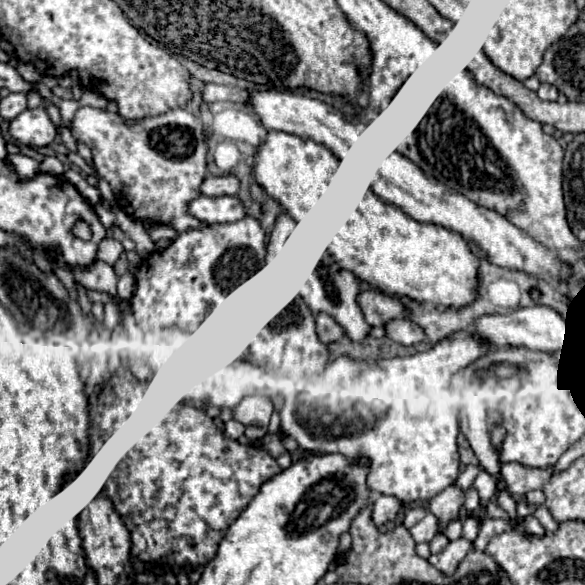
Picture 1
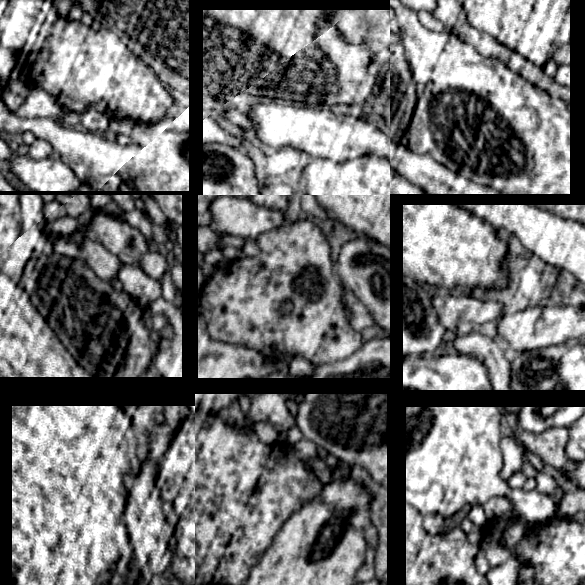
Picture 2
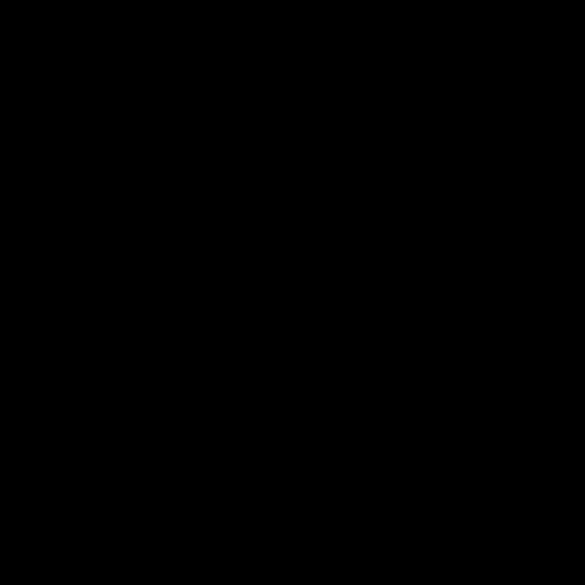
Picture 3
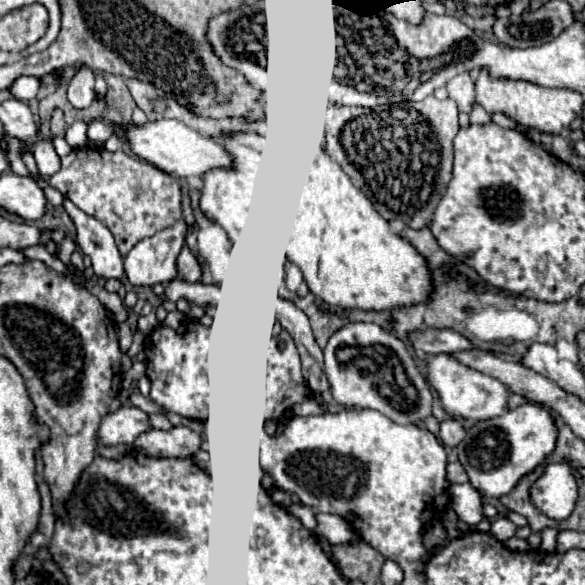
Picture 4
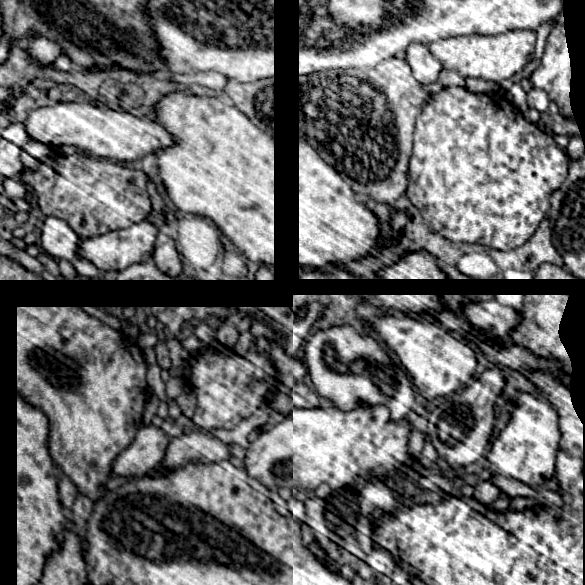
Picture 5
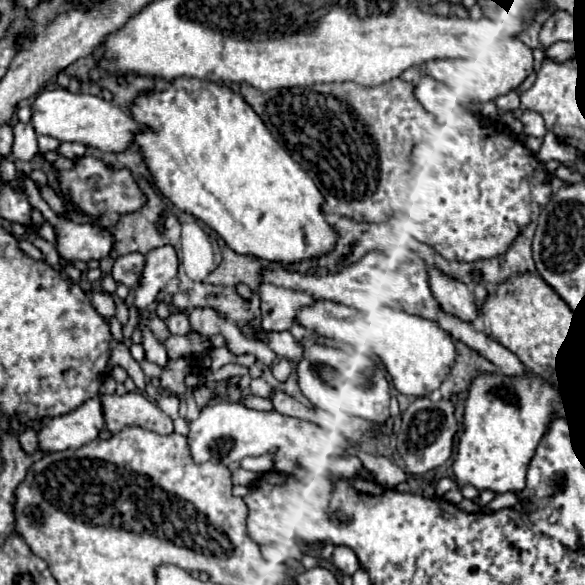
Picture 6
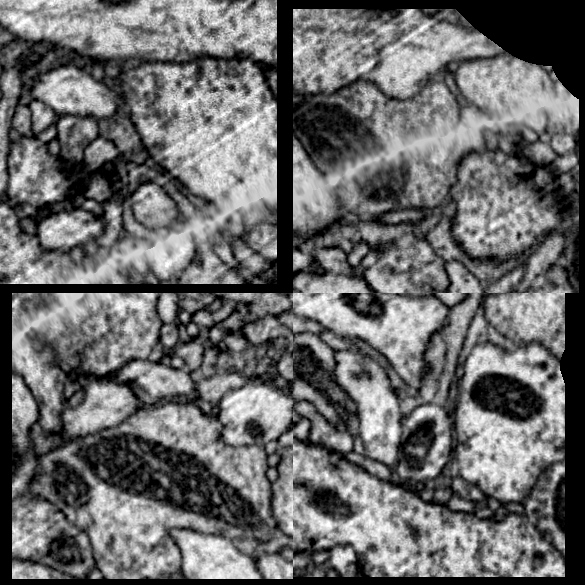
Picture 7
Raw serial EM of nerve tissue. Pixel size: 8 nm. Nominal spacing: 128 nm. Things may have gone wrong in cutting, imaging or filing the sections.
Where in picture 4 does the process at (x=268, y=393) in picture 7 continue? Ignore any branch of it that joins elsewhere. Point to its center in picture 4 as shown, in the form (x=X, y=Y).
(x=385, y=478)

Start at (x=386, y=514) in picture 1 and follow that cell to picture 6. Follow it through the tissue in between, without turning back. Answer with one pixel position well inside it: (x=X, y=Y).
(x=344, y=558)

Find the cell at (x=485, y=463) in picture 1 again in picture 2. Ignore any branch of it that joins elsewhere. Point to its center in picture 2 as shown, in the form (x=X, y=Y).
(x=484, y=349)

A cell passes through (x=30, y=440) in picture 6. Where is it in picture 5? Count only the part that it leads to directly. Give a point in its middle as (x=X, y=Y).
(x=83, y=508)

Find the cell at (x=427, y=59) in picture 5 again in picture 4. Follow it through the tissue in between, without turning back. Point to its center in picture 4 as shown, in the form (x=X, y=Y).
(x=461, y=89)

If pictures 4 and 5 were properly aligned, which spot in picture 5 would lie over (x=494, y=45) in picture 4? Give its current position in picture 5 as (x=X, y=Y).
(x=441, y=0)

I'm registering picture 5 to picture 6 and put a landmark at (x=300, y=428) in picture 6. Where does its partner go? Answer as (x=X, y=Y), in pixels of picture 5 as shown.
(x=328, y=431)

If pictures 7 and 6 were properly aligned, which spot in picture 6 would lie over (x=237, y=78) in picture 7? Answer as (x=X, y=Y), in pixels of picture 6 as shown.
(x=221, y=92)

